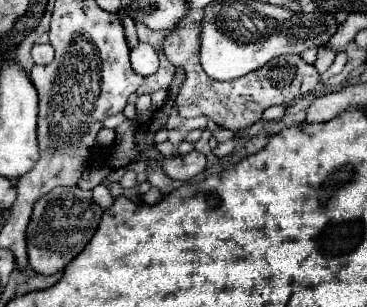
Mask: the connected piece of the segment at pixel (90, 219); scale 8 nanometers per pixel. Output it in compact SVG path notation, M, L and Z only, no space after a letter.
M78 186L72 188L54 188L34 204L32 224L26 228L26 246L28 246L28 264L34 272L44 276L62 272L90 242L102 218L102 208L92 200L90 190Z

